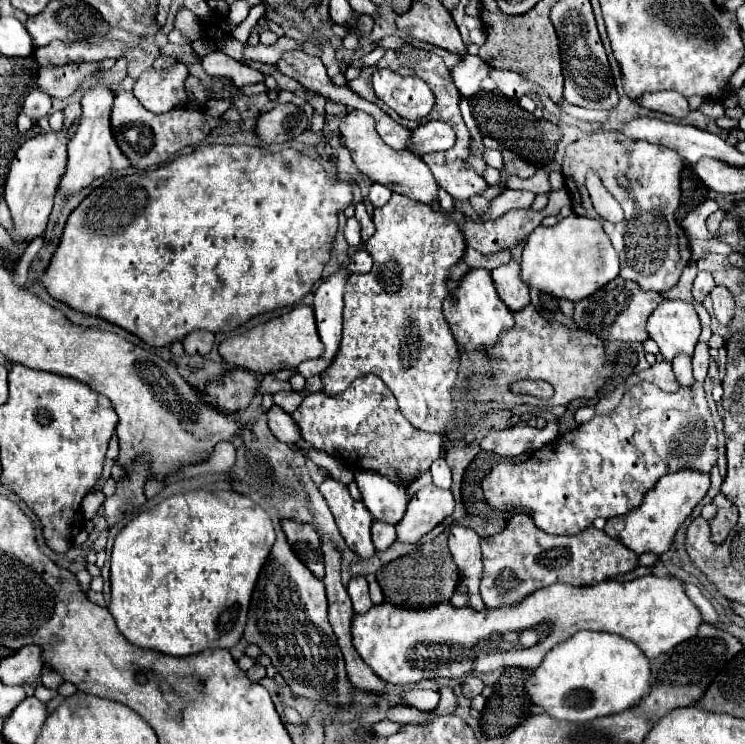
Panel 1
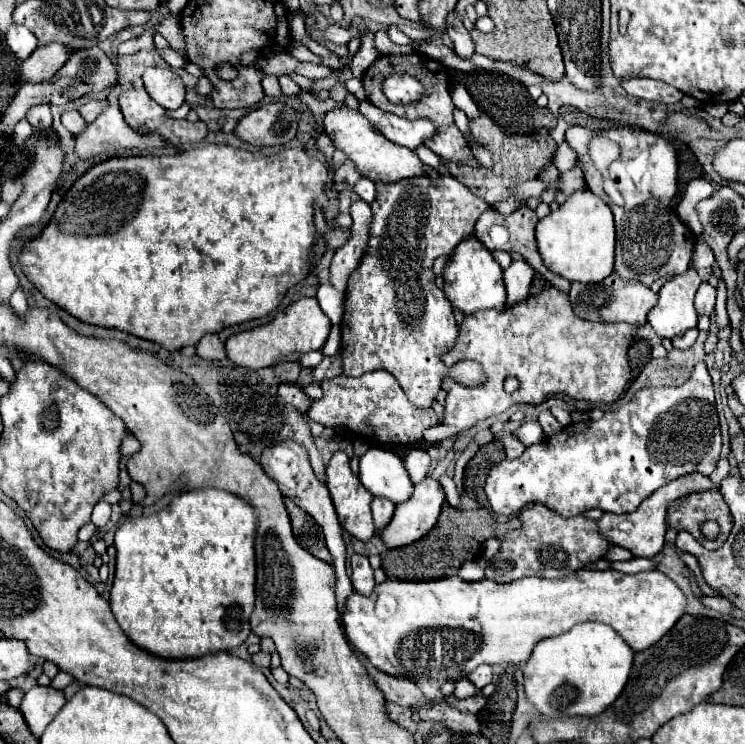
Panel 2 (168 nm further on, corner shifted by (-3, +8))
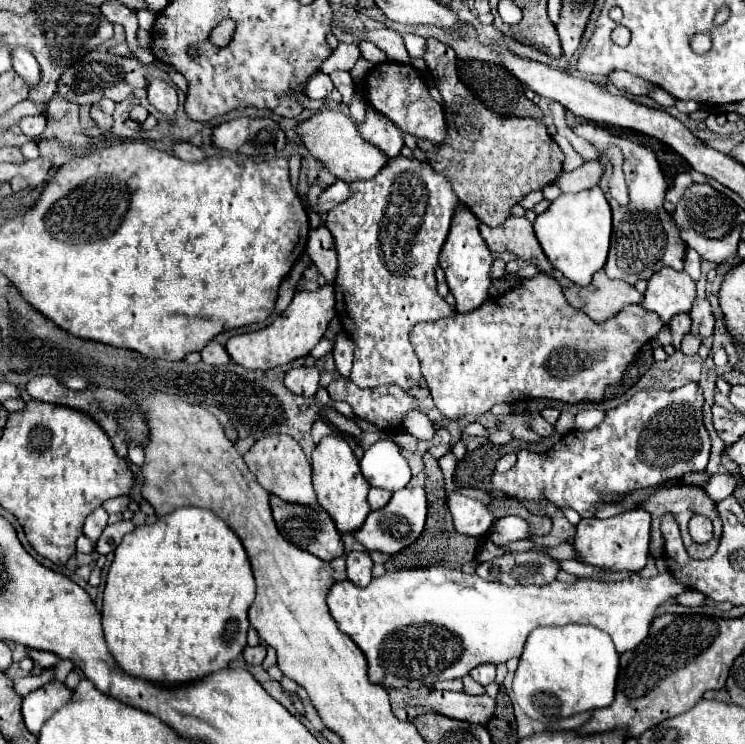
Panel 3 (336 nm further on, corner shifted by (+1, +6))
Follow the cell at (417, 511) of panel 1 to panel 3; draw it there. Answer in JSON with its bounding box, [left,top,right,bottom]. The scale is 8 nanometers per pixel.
[354,487,426,555]

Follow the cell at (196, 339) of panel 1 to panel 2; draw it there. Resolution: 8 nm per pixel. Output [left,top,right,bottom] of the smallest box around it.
[196,333,226,359]

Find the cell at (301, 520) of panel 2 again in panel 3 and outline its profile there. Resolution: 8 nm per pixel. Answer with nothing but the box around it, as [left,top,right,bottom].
[270,497,344,561]

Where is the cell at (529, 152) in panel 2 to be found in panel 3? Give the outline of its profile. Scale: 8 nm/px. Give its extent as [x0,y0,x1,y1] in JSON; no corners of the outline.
[418,37,562,227]

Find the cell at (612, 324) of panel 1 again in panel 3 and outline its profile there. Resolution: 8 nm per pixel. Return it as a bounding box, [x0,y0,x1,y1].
[554,271,642,323]

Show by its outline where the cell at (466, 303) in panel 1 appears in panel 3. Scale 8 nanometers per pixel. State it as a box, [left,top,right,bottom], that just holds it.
[440,211,492,311]

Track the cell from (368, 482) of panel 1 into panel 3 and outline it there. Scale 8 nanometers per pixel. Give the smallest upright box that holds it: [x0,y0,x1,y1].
[360,439,412,493]

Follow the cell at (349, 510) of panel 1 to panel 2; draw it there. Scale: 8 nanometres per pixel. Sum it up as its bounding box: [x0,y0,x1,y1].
[326,451,376,541]

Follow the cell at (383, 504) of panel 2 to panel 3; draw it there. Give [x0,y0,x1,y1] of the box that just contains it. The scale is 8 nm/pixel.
[368,489,392,511]

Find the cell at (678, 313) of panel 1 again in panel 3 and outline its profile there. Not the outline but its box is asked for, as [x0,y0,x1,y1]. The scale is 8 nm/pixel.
[640,267,696,325]

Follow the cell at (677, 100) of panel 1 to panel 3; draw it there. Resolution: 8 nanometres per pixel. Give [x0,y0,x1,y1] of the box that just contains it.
[608,71,656,95]

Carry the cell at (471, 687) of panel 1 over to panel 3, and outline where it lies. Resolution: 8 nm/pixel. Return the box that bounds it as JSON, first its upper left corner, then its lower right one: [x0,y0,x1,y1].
[470,665,496,687]

